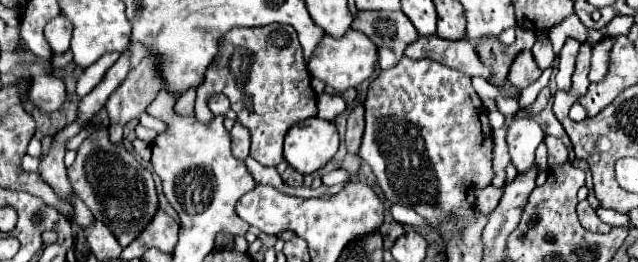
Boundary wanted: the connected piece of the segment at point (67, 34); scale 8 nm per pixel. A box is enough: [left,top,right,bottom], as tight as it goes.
[45,16,73,56]

